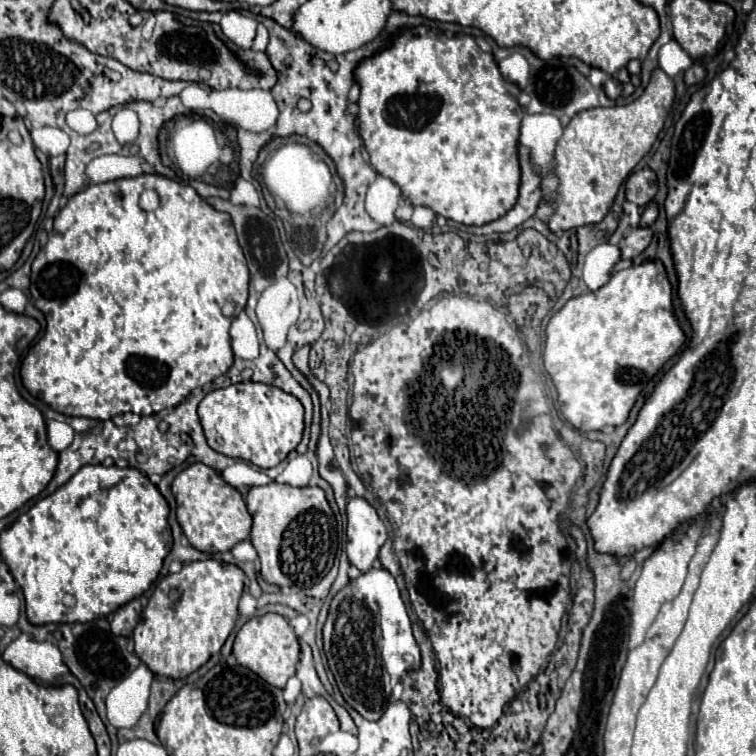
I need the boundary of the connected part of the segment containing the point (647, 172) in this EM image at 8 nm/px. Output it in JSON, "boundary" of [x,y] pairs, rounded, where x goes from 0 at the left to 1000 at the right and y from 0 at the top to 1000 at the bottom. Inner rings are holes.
{"boundary":[[[858,221],[840,226],[827,242],[829,266],[845,274],[853,274],[866,261],[866,255],[869,255],[869,234]]]}

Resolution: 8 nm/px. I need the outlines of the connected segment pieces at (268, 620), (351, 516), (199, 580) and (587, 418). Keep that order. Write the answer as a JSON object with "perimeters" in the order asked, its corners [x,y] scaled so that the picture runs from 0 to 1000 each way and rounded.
{"perimeters":[[[[353,811],[348,816],[329,819],[313,837],[308,851],[308,866],[316,880],[337,888],[351,903],[374,911],[380,898],[390,893],[390,882],[396,874],[396,848],[388,829],[377,816],[366,811]]],[[[462,657],[456,679],[462,742],[475,755],[488,755],[512,713],[512,700],[499,684],[499,676],[480,657]]],[[[284,739],[245,745],[237,758],[213,766],[176,832],[179,866],[213,896],[242,898],[261,888],[282,861],[290,864],[311,829],[321,766],[324,758],[313,747]]],[[[853,345],[821,356],[790,385],[753,396],[724,427],[718,480],[729,496],[745,552],[766,570],[824,562],[851,509],[901,462],[906,443],[888,414],[888,377],[874,345]]]]}

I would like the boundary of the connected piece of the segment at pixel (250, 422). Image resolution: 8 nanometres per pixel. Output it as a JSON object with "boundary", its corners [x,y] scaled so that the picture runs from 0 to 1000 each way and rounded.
{"boundary":[[[335,504],[274,520],[263,533],[263,554],[279,594],[300,604],[332,610],[345,620],[369,615],[396,589],[401,575],[401,536],[364,509]]]}

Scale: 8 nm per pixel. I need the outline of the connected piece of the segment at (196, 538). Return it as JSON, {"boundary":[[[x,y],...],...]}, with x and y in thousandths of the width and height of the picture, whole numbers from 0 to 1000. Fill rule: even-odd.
{"boundary":[[[255,612],[231,631],[226,647],[234,660],[234,689],[258,726],[271,731],[298,731],[329,710],[332,681],[321,657],[313,647],[300,642],[284,620]]]}

